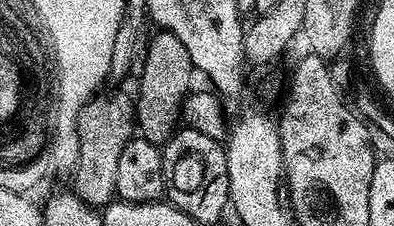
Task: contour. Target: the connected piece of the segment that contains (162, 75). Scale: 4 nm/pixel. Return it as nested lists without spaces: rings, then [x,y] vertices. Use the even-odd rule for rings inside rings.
[[[164,29],[156,33],[157,36],[153,35],[148,40],[148,47],[139,63],[141,80],[137,83],[135,94],[135,127],[140,138],[161,145],[172,137],[182,122],[185,97],[194,86],[195,68],[183,41],[179,41],[175,33]]]

